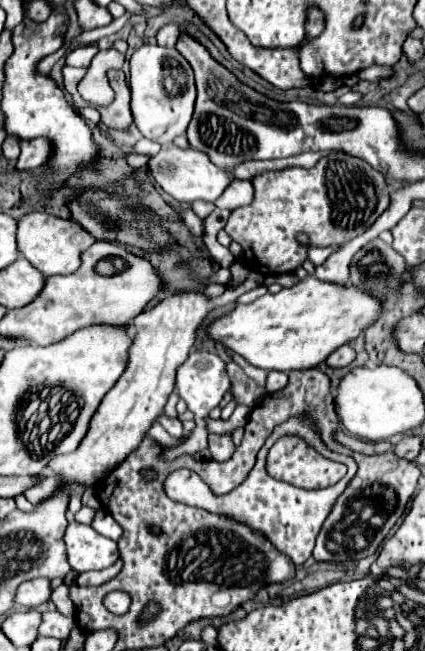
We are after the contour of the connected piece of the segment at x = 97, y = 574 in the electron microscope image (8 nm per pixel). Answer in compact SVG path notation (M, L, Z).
M119 558L111 568L105 568L105 570L95 570L95 572L85 572L85 574L79 574L77 578L77 584L79 586L101 586L103 582L115 578L119 574L119 570L123 568L123 561Z

